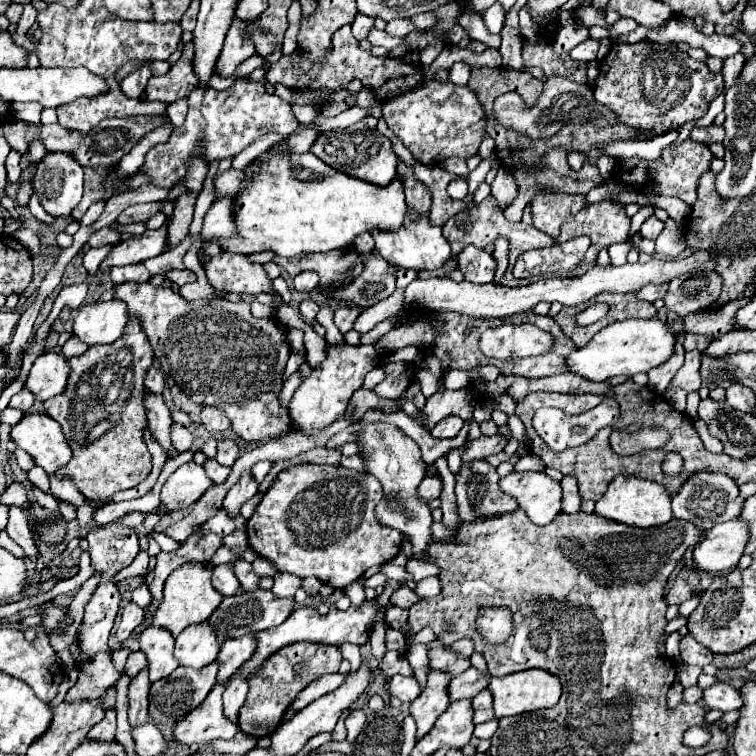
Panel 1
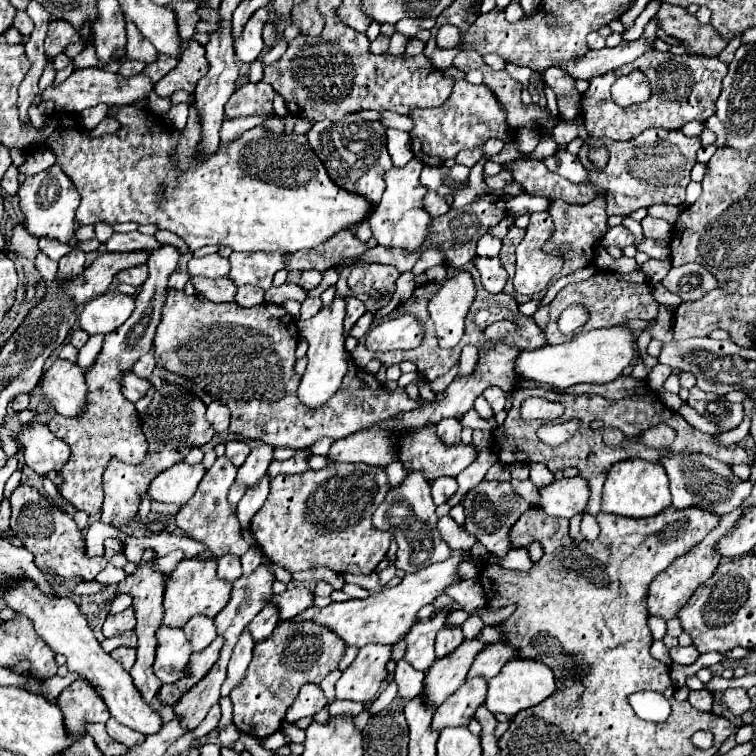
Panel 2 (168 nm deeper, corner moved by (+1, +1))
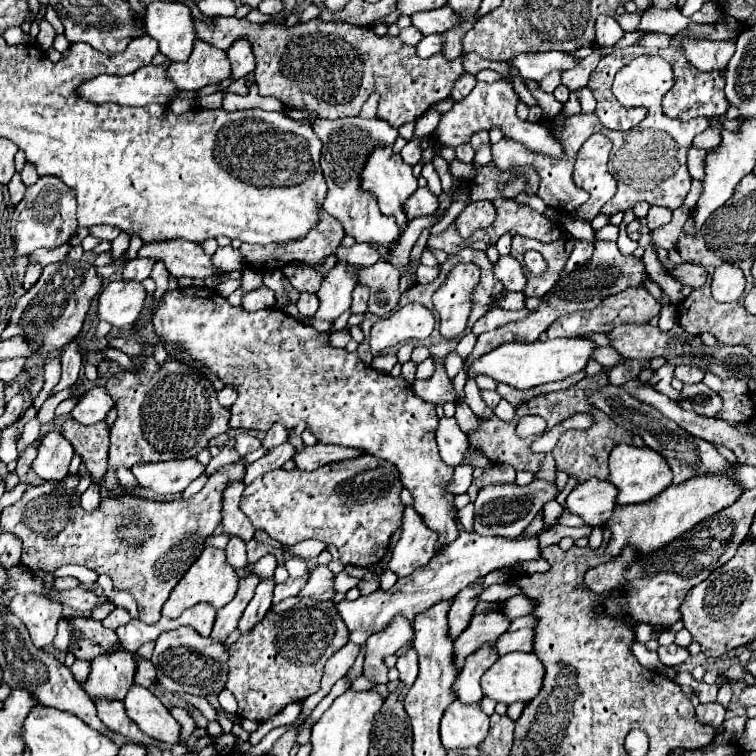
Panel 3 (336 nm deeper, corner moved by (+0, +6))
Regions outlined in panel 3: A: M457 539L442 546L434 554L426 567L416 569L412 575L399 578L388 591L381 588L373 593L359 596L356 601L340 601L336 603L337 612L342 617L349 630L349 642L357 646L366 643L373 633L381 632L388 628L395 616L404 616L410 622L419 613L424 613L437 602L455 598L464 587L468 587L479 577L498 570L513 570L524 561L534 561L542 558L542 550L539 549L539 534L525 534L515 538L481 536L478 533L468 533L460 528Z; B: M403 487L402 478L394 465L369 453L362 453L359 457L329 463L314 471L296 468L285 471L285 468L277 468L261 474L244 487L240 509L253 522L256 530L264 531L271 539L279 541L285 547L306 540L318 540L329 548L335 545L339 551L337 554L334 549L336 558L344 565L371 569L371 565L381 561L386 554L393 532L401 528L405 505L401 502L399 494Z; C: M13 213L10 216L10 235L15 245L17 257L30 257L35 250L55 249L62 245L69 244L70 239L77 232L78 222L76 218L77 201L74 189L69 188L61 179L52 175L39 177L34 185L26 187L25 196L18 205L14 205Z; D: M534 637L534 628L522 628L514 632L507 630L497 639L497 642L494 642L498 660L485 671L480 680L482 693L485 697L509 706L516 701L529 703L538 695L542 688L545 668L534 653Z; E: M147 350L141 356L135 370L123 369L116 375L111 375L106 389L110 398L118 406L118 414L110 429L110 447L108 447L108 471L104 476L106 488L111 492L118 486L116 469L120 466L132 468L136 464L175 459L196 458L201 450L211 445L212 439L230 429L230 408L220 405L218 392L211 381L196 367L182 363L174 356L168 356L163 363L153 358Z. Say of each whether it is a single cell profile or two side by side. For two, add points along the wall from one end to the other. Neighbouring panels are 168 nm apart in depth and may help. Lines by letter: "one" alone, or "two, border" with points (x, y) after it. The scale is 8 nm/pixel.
A: one
B: one
C: one
D: two, border (533, 652), (512, 651), (498, 656)
E: one

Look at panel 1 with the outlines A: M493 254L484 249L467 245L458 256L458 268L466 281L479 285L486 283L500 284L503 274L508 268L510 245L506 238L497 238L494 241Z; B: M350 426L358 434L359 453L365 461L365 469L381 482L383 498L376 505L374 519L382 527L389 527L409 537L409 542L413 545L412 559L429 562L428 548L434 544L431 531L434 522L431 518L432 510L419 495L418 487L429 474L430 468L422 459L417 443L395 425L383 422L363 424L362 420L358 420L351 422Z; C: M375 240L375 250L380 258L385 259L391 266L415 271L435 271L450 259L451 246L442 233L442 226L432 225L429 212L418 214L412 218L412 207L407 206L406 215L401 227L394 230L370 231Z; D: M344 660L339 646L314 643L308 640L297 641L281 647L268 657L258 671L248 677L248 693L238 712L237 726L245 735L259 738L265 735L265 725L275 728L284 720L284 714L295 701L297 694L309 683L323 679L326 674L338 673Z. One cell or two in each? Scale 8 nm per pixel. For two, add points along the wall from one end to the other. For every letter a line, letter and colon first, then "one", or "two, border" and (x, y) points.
A: two, border (492, 254), (497, 261), (494, 282)
B: one
C: one
D: one

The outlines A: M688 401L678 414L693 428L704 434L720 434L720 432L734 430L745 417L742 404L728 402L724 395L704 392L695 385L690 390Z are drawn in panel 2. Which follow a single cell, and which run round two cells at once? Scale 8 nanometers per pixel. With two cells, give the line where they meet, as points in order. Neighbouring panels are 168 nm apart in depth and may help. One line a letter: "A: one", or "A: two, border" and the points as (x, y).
A: two, border (687, 402), (706, 419), (724, 430)

